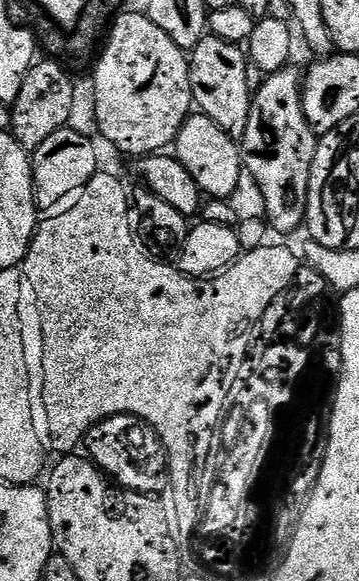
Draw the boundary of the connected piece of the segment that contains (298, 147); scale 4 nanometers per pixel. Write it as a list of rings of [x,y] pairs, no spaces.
[[[286,66],[264,77],[261,89],[253,92],[247,130],[239,142],[243,168],[254,175],[266,203],[268,227],[275,233],[293,232],[305,222],[309,201],[311,166],[317,153],[318,133],[307,122],[301,105],[300,71]]]

